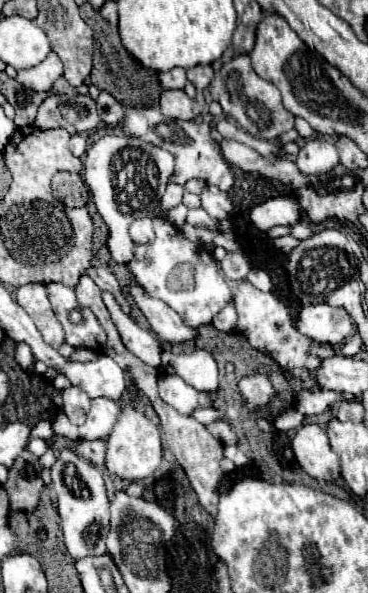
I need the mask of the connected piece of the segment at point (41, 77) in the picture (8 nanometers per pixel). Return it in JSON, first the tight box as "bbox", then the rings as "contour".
{"bbox":[18,53,62,91],"contour":[[[50,53],[40,65],[18,71],[18,81],[32,91],[50,91],[52,83],[62,77],[62,61],[56,53]]]}

